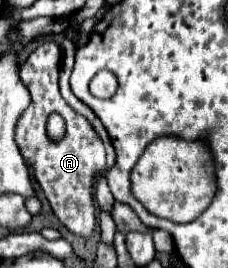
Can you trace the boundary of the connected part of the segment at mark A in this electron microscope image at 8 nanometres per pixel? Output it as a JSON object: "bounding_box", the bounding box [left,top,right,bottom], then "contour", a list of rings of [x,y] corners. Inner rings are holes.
{"bounding_box":[16,41,106,237],"contour":[[[53,41],[40,44],[26,63],[20,67],[20,81],[30,91],[30,105],[20,115],[16,127],[16,143],[24,155],[24,159],[34,167],[36,181],[46,193],[56,217],[76,235],[90,237],[96,227],[96,207],[94,207],[94,177],[98,177],[106,167],[106,153],[102,139],[94,131],[94,127],[86,121],[86,117],[78,115],[60,95],[58,89],[60,73],[61,48]],[[52,113],[64,117],[66,131],[64,137],[52,141],[46,133],[46,121]]]}

